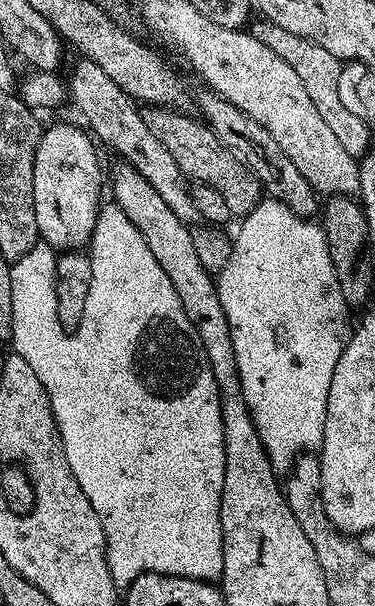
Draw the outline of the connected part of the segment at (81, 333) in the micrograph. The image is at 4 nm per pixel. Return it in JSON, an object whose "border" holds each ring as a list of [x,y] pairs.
{"border":[[[114,203],[107,204],[100,208],[95,234],[91,236],[89,242],[89,256],[93,263],[93,283],[89,283],[89,299],[85,299],[85,315],[81,315],[78,325],[63,345],[55,345],[54,355],[35,358],[31,343],[20,347],[17,352],[27,359],[33,371],[37,371],[37,379],[41,379],[49,395],[49,403],[55,416],[65,459],[69,463],[69,471],[73,471],[73,479],[77,479],[81,491],[85,491],[85,499],[93,503],[93,511],[97,511],[97,519],[101,519],[101,527],[105,531],[109,571],[116,586],[126,587],[143,573],[164,573],[174,577],[215,583],[223,576],[223,532],[219,512],[221,491],[225,483],[225,439],[221,423],[219,388],[215,377],[207,377],[211,368],[199,332],[195,330],[189,315],[185,315],[181,307],[181,299],[177,299],[177,291],[169,275],[161,271],[161,263],[153,259],[153,251],[145,243],[141,231],[133,227],[125,211],[121,211],[121,207]]]}

